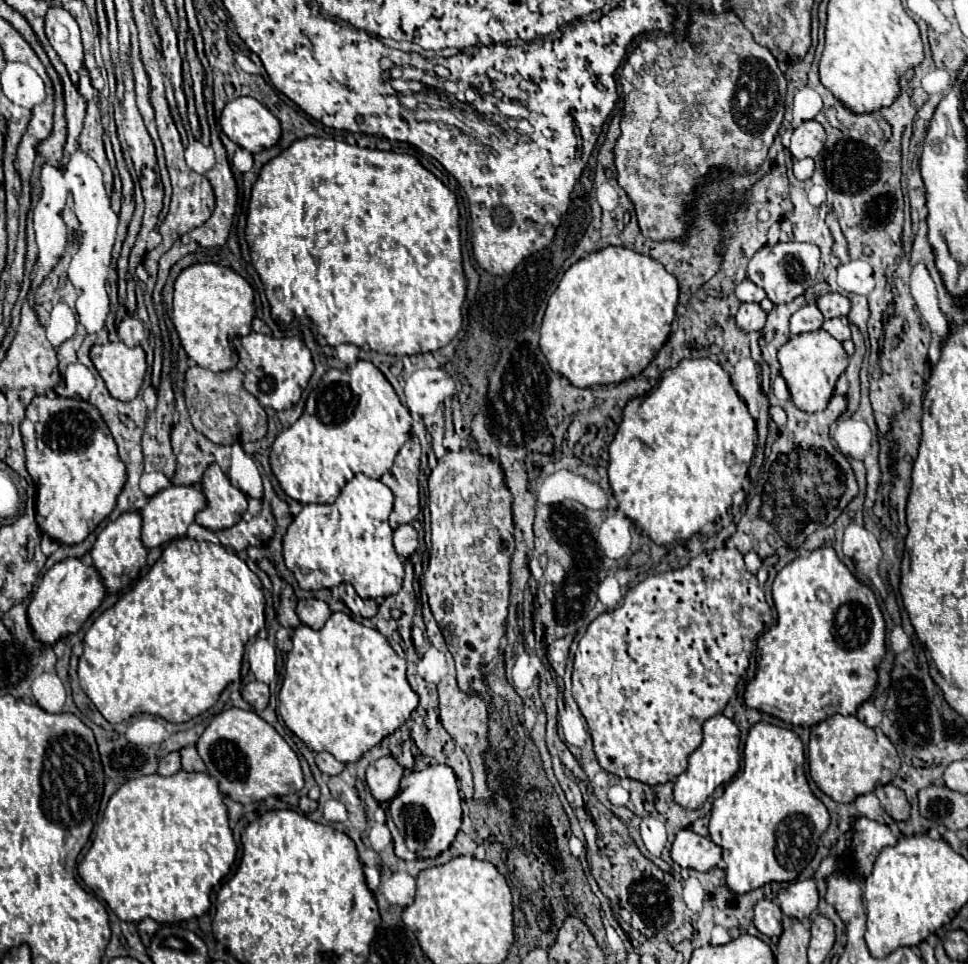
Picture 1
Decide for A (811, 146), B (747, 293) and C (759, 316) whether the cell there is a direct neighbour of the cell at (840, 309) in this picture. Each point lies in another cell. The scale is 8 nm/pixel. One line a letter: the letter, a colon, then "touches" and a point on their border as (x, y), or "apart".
A: apart
B: apart
C: apart

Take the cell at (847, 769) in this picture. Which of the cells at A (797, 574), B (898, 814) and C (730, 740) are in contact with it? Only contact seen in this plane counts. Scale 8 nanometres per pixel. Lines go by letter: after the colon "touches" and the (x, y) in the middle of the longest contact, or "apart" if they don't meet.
A: touches (830, 716)
B: touches (882, 785)
C: apart

